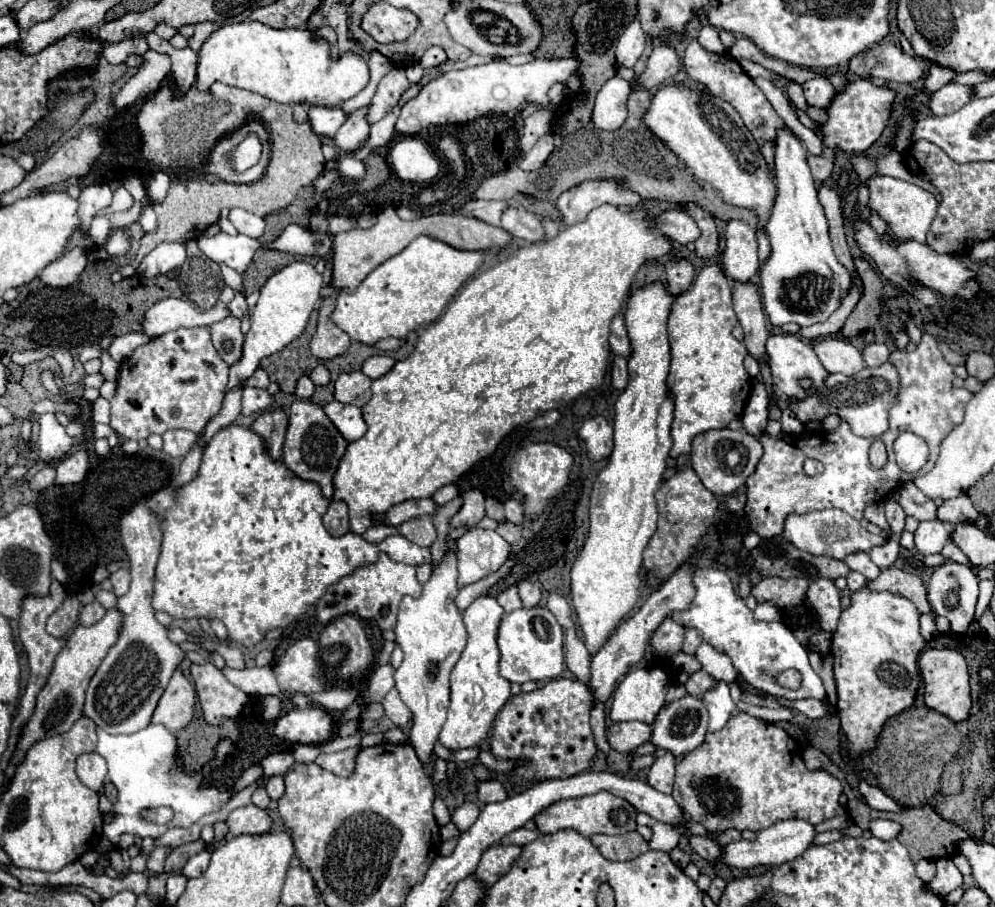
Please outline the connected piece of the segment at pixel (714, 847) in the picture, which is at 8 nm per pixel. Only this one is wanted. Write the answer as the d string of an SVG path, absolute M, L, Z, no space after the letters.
M691 835L691 837L689 837L689 845L691 845L691 849L693 849L697 855L701 855L703 859L715 863L715 855L719 855L719 845L717 845L713 839L701 837L701 835Z

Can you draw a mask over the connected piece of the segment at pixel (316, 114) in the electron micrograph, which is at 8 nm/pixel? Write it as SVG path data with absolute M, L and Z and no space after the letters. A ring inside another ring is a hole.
M311 107L309 109L309 123L311 123L311 129L319 137L331 139L337 133L337 129L345 123L345 115L343 115L343 111L339 107L337 109Z

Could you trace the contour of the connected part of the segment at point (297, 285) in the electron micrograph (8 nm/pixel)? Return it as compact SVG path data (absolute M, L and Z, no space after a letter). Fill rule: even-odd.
M305 261L291 263L267 279L267 283L261 289L261 297L251 313L251 329L245 335L241 359L229 367L229 383L225 387L225 393L233 387L243 387L243 383L255 373L263 357L281 351L287 343L291 343L305 331L309 317L321 299L321 287L323 275L317 273L315 267Z

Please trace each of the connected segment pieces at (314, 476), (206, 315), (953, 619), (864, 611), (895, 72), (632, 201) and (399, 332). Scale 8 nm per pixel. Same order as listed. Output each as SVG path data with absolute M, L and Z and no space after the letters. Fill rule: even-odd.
M295 401L291 405L287 435L283 443L283 463L289 471L293 471L303 481L313 481L321 487L321 493L325 499L333 497L333 475L337 471L337 465L347 449L347 441L339 435L335 425L327 419L323 413L323 407L311 403L311 401Z
M163 299L155 303L155 307L147 309L147 315L143 319L143 331L151 337L159 337L179 327L211 327L213 323L223 321L229 315L231 311L223 303L217 303L215 307L201 311L185 299Z
M947 561L945 565L937 567L935 573L931 575L931 581L927 585L927 599L935 615L947 617L950 622L951 632L957 635L963 635L968 632L969 623L975 615L975 605L979 597L979 579L971 573L967 565Z
M867 587L851 593L851 605L841 611L831 643L839 695L837 711L849 751L855 755L871 751L883 723L915 701L921 683L917 661L925 649L925 639L919 633L919 615L909 599Z
M877 43L849 61L849 71L857 77L881 77L885 81L913 83L927 75L929 61L905 55L893 43Z
M585 181L569 191L565 191L557 199L557 209L561 213L561 225L579 223L579 219L585 219L589 211L603 203L613 205L625 205L625 207L637 207L643 203L639 195L631 195L631 191L619 191L615 183L607 181Z
M417 237L399 255L371 271L355 293L337 293L337 307L331 319L355 341L375 345L379 339L399 337L421 325L433 323L459 287L481 267L483 251L455 249L433 237Z

